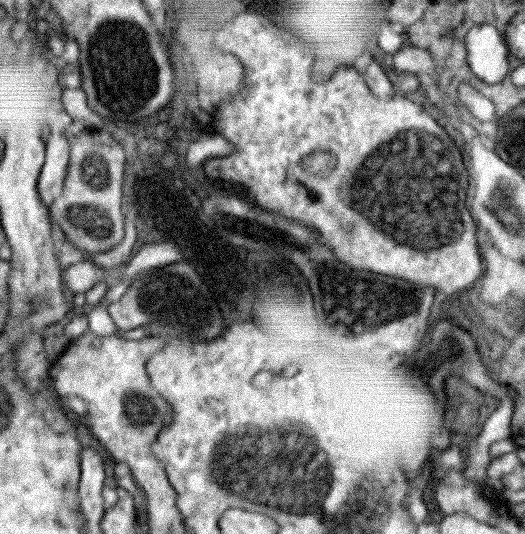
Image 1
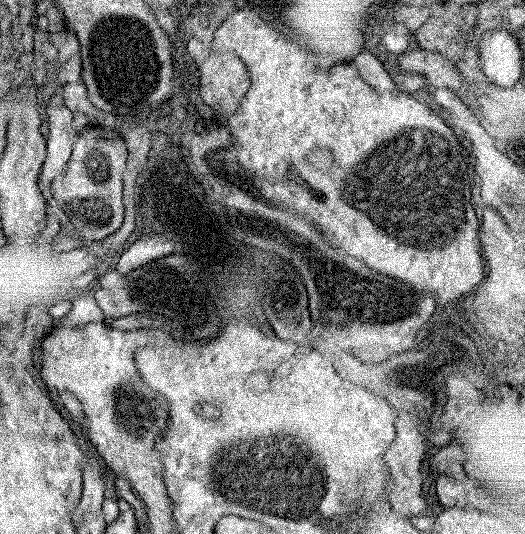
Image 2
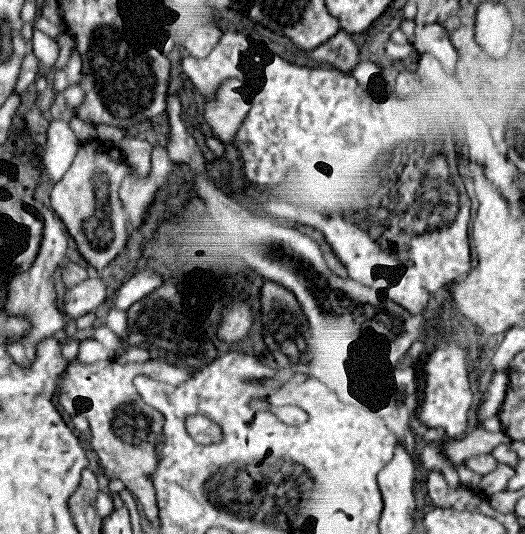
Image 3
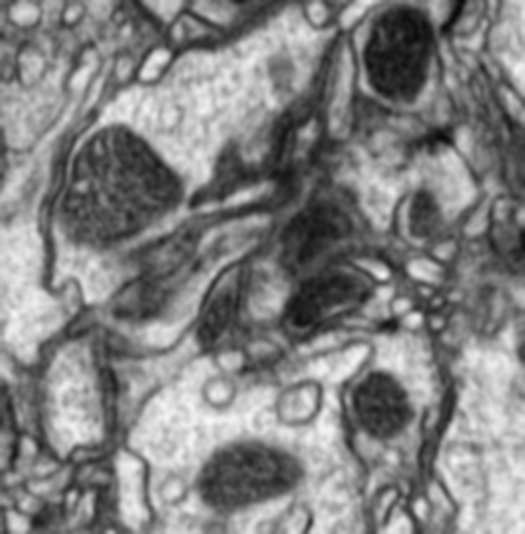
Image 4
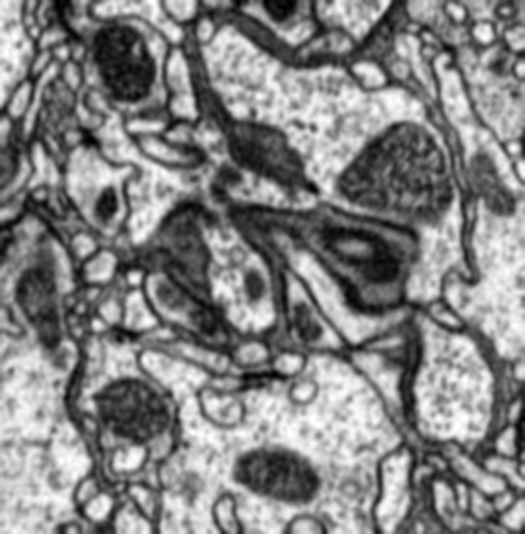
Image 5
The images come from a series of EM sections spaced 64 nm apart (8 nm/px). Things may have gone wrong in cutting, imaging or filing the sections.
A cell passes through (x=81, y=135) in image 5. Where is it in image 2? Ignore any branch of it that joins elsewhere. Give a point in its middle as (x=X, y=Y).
(x=62, y=137)

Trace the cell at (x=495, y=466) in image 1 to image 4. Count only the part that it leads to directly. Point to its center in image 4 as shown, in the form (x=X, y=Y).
(x=8, y=478)

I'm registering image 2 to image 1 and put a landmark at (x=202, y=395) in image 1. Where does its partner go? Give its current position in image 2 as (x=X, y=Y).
(x=196, y=399)

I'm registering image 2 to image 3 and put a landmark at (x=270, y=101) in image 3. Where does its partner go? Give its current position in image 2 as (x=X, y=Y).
(x=266, y=84)

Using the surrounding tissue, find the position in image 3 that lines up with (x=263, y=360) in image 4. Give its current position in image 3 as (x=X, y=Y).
(x=240, y=389)

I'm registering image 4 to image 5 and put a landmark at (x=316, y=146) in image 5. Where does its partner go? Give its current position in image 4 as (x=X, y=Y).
(x=199, y=143)

